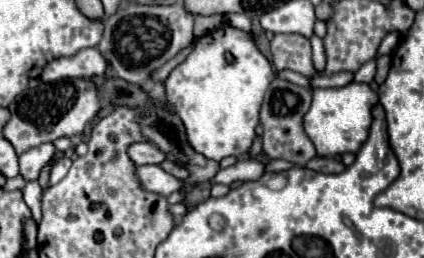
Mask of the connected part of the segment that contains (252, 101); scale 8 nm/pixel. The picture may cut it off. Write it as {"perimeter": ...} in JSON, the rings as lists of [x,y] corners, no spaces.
{"perimeter":[[[221,26],[207,36],[201,36],[195,42],[193,52],[177,68],[173,68],[169,80],[165,80],[165,88],[167,88],[169,102],[173,104],[177,116],[181,116],[185,124],[189,146],[195,152],[203,154],[205,158],[219,162],[227,156],[241,158],[253,146],[253,140],[257,136],[255,128],[259,124],[259,106],[273,78],[275,78],[273,66],[261,54],[257,44],[245,32],[231,26]]]}

